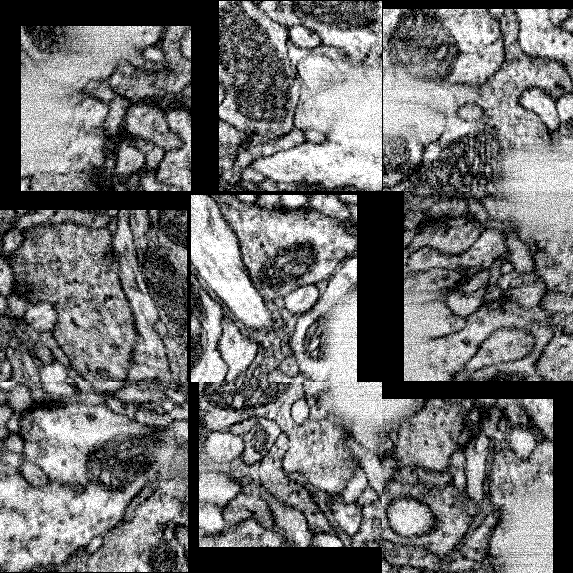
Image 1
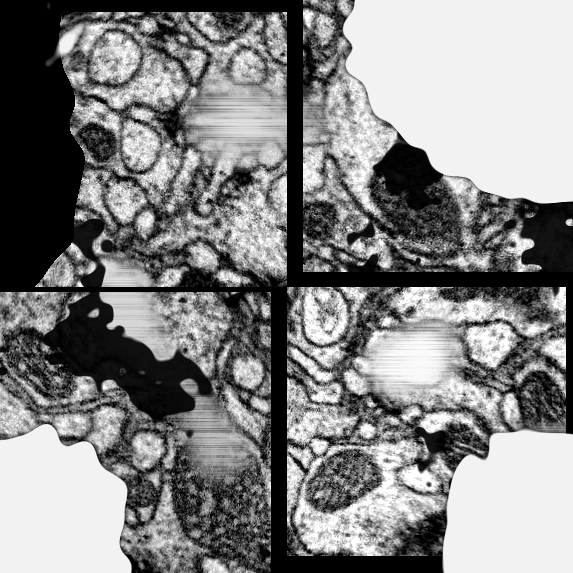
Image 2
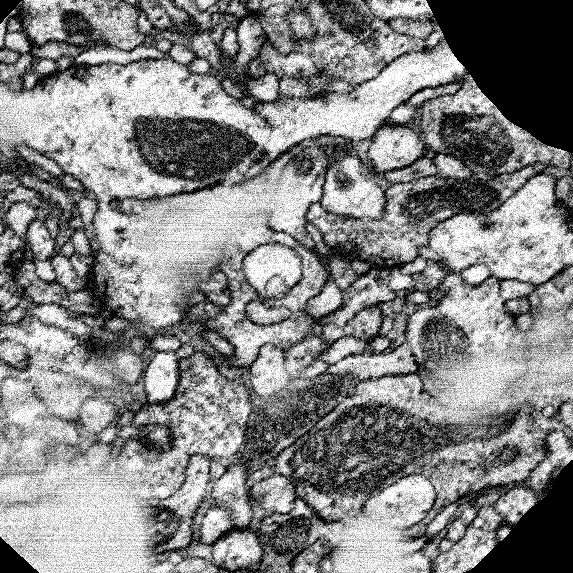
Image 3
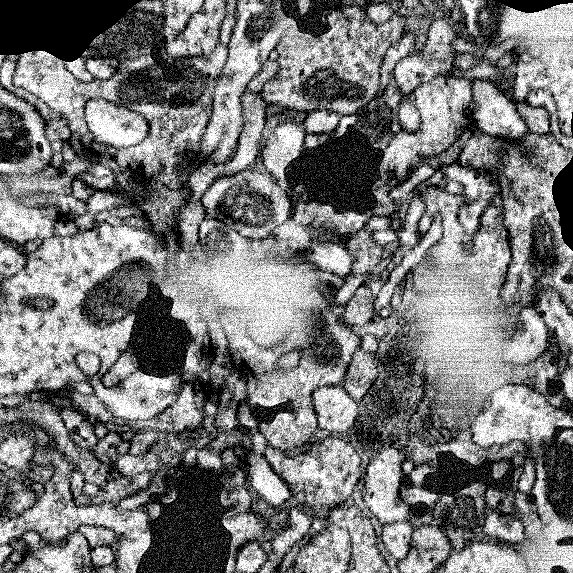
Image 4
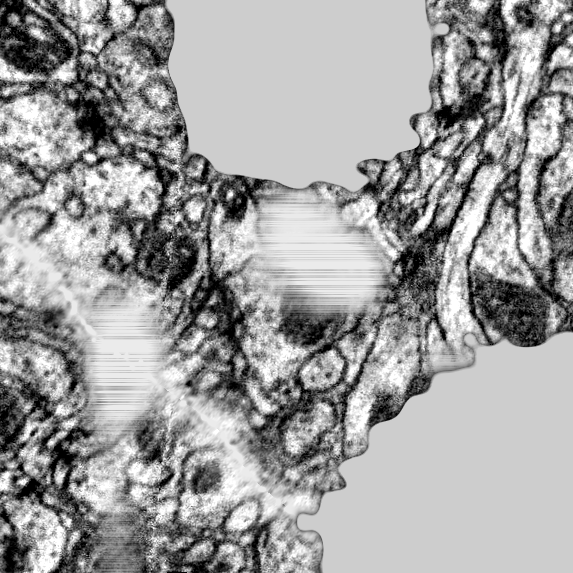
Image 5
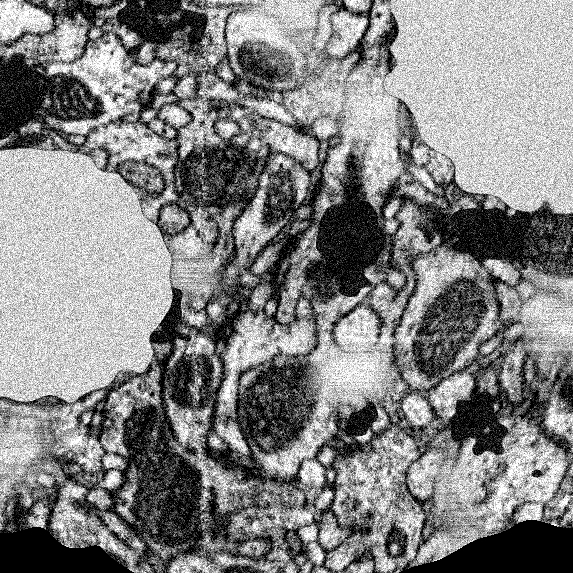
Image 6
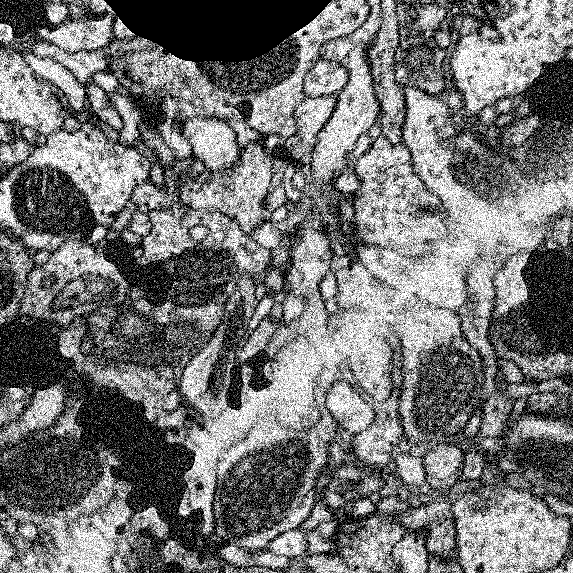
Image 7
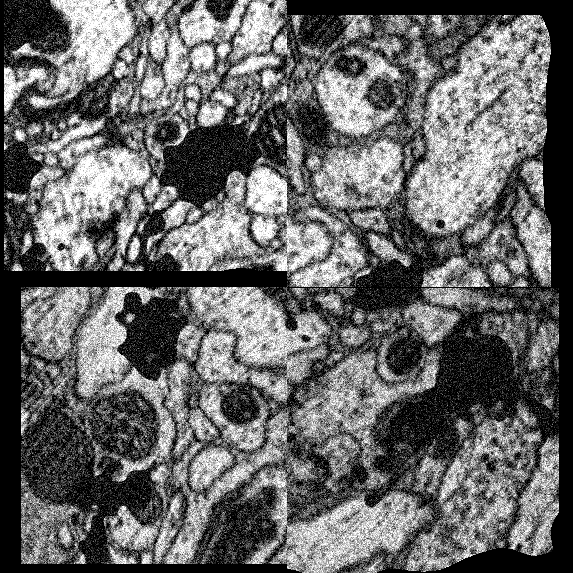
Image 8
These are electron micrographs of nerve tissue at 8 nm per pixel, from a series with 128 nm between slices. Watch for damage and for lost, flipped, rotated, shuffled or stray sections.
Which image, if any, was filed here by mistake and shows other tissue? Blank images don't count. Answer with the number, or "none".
8

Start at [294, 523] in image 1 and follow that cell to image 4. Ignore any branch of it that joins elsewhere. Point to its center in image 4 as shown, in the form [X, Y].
[461, 510]

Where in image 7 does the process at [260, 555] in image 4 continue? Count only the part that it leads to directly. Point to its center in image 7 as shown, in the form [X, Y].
[291, 544]

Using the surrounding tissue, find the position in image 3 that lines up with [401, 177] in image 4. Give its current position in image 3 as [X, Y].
[472, 257]

